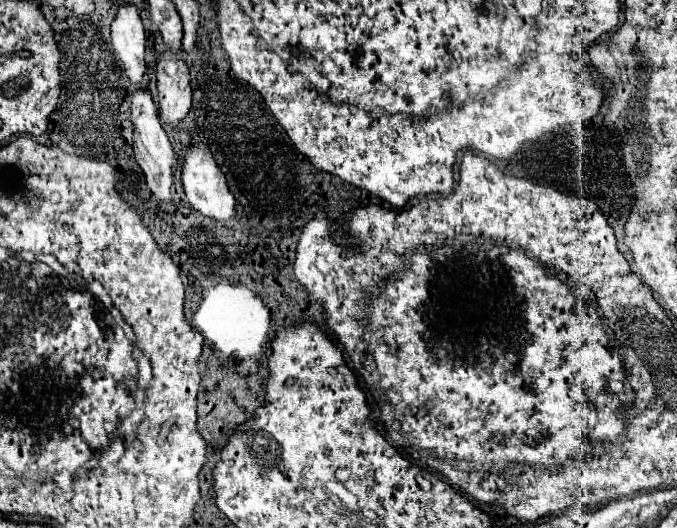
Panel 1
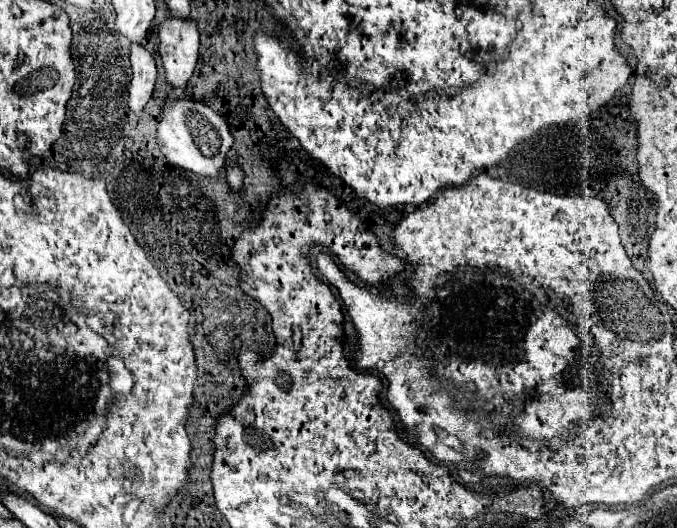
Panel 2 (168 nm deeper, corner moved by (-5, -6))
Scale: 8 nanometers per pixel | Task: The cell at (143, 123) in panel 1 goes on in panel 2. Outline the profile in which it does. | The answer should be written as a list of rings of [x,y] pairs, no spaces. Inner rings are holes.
[[[131,44],[131,68],[133,68],[133,80],[129,86],[129,108],[135,114],[141,114],[143,106],[153,94],[157,68],[151,52],[143,48],[143,44]]]

